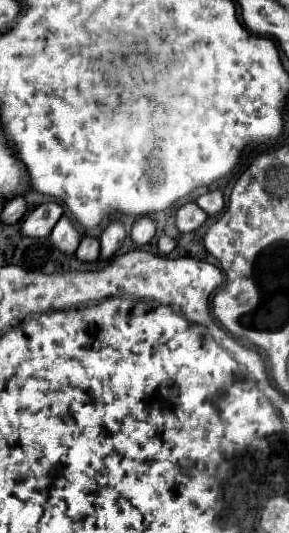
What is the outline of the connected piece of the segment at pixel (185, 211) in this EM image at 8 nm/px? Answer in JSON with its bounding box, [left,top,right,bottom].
[176,203,208,233]

